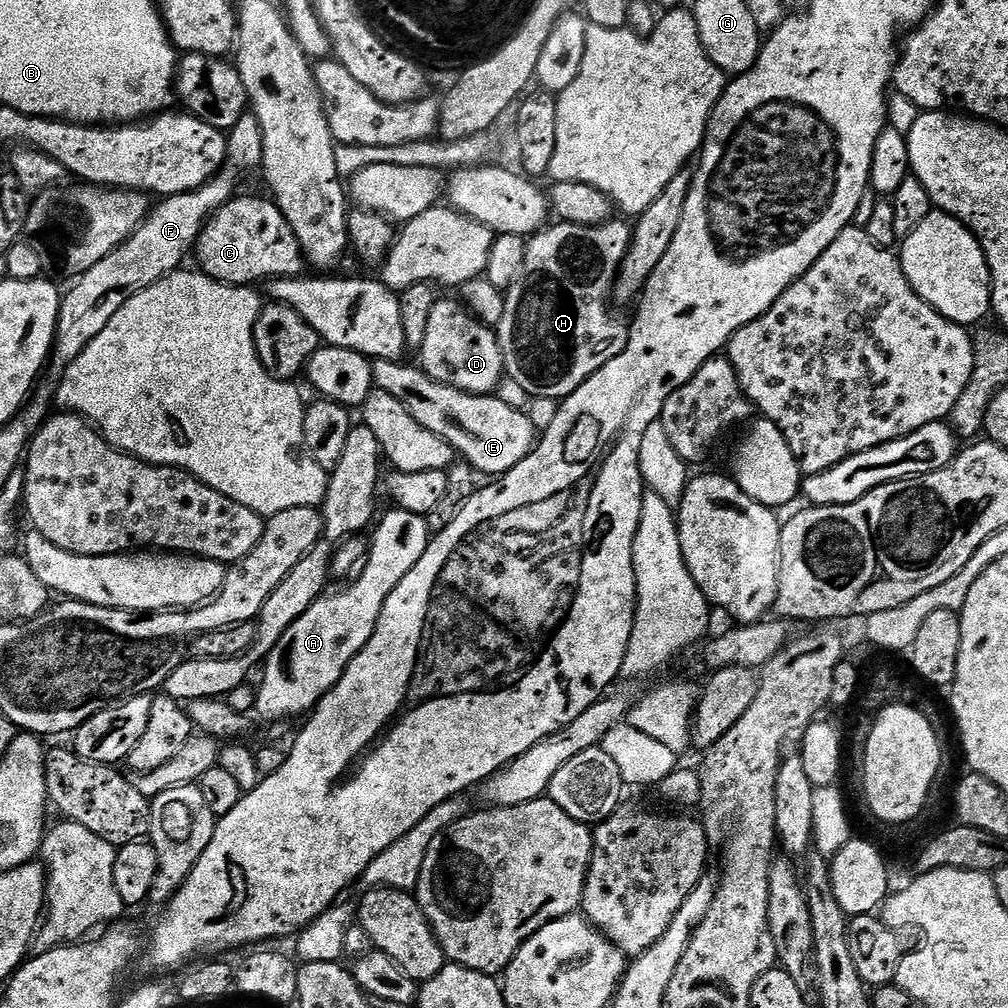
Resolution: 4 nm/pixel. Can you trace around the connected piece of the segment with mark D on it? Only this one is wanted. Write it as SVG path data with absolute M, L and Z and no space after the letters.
M453 298L453 300L437 299L434 310L430 310L430 323L426 325L426 339L423 340L422 346L418 349L418 356L420 356L419 367L423 368L425 374L430 378L470 394L486 396L495 393L496 387L500 384L500 379L503 381L506 376L502 346L500 339L496 337L495 327L477 320L456 298Z

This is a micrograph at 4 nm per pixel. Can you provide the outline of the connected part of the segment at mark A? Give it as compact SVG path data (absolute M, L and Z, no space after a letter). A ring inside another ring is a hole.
M393 507L393 512L388 512L375 525L376 533L372 536L372 544L367 545L366 559L359 569L358 575L344 588L344 592L332 592L320 595L317 600L289 629L278 639L278 644L269 653L263 665L264 677L258 683L256 694L255 715L267 722L288 722L291 716L303 717L311 713L316 703L342 678L346 666L360 653L362 646L370 642L370 634L378 626L378 618L382 614L382 606L386 606L386 598L414 570L418 558L426 554L426 546L430 539L428 521L417 513L408 513L402 507Z

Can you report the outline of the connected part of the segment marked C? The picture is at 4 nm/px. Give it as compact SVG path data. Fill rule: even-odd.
M237 194L224 207L219 208L208 220L202 234L196 239L194 260L197 260L199 271L223 284L239 284L256 286L269 278L277 280L287 276L298 276L305 271L306 261L300 250L298 238L294 238L294 230L286 222L282 210L271 199L263 200L260 196L243 196Z

